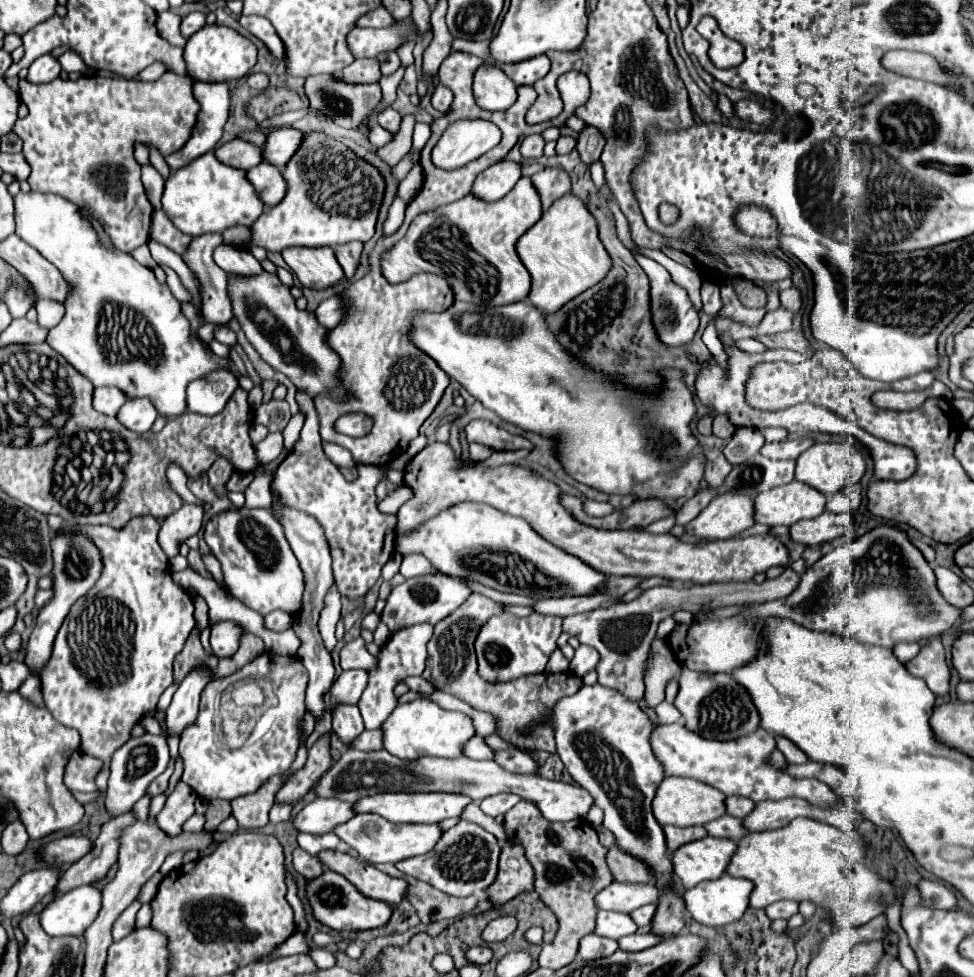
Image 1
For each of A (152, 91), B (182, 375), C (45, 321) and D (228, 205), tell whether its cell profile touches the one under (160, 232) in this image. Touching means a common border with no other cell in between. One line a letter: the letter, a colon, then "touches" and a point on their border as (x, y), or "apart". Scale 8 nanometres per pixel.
A: touches (150, 225)
B: apart
C: apart
D: touches (175, 225)

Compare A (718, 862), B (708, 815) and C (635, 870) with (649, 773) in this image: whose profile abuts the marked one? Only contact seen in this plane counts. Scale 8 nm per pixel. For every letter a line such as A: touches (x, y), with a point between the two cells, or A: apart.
A: touches (672, 864)
B: touches (651, 804)
C: touches (630, 851)

